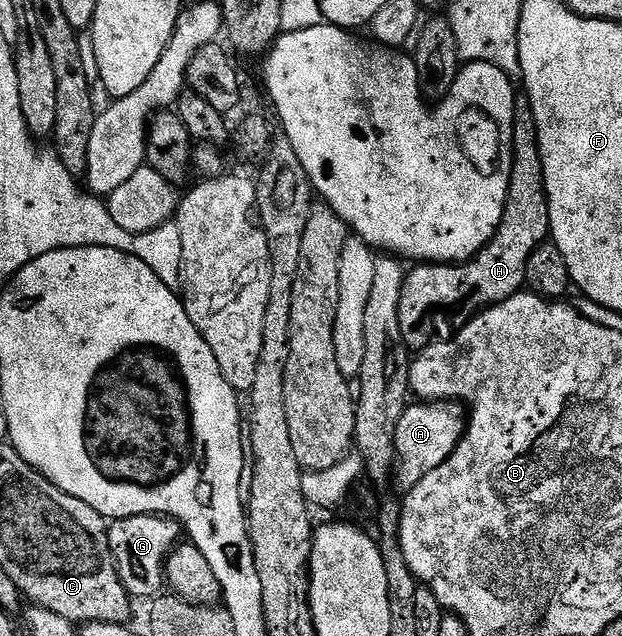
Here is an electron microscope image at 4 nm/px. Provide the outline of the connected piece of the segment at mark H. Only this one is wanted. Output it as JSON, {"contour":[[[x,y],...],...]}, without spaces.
{"contour":[[[517,92],[512,128],[512,185],[502,215],[500,230],[492,242],[475,257],[459,263],[420,263],[407,270],[400,304],[400,330],[409,351],[419,351],[434,340],[436,316],[440,309],[461,305],[468,315],[510,299],[526,285],[526,263],[550,233],[548,197],[544,193],[544,168],[538,147],[534,111],[528,94]]]}

